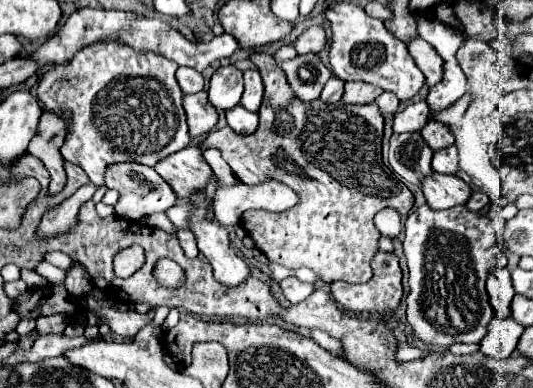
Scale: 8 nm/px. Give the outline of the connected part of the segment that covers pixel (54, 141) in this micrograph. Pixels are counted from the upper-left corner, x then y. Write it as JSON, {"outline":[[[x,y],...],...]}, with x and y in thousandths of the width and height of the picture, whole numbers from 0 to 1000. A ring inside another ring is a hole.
{"outline":[[[81,281],[77,307],[73,307],[73,327],[69,327],[69,348],[58,358],[51,389],[58,399],[66,399],[69,410],[81,415],[81,425],[88,430],[92,451],[96,451],[96,472],[92,472],[92,492],[107,497],[118,487],[122,477],[122,436],[118,436],[118,405],[111,394],[118,363],[122,363],[122,317],[114,317],[114,302],[107,302],[99,286]]]}

